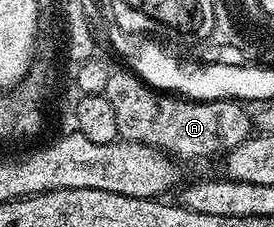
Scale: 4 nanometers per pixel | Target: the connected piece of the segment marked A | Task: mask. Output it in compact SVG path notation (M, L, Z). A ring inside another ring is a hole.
M128 68L117 74L116 71L109 73L103 95L114 107L114 120L118 120L118 132L123 141L141 142L177 160L223 156L242 144L254 130L253 119L252 122L248 119L239 101L201 102L173 96L152 89Z

